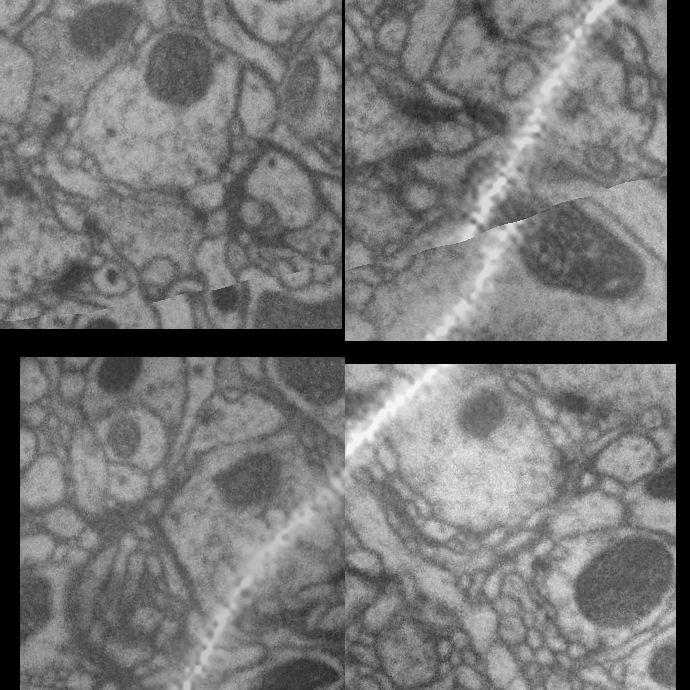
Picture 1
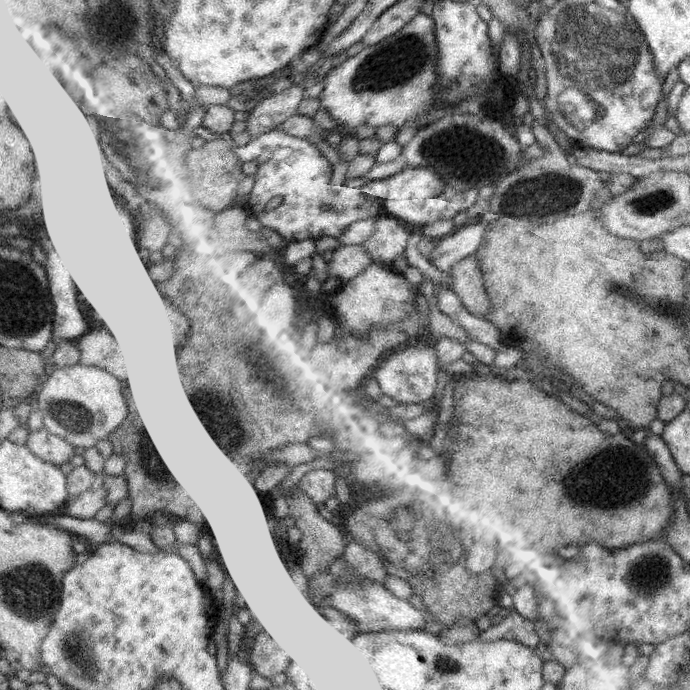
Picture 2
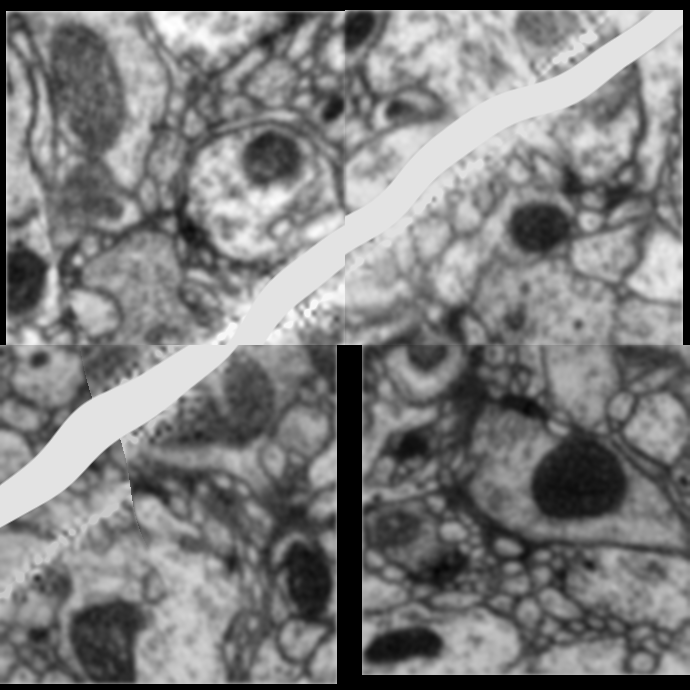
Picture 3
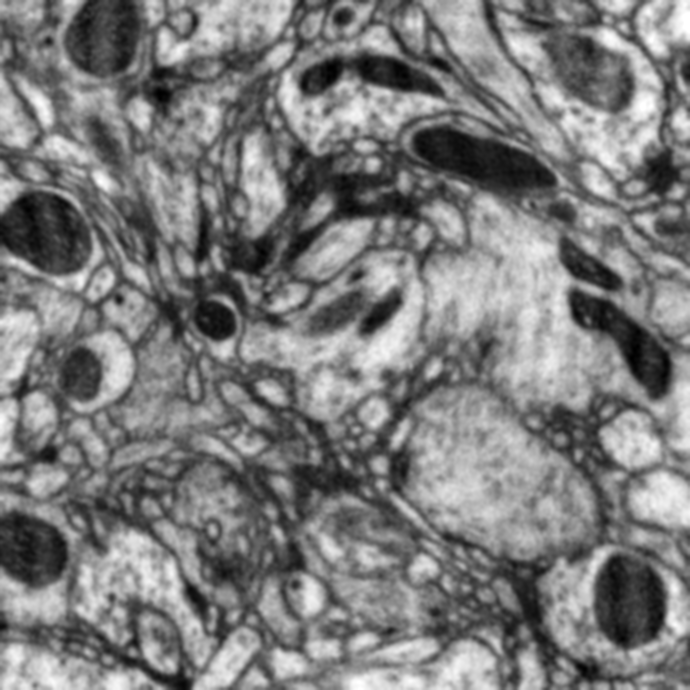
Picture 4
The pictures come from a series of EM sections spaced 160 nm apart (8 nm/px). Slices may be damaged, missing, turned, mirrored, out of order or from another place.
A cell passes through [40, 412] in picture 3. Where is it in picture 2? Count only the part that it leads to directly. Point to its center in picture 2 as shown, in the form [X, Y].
[44, 444]

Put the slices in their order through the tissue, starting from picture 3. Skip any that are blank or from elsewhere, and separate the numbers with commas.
3, 2, 4, 1

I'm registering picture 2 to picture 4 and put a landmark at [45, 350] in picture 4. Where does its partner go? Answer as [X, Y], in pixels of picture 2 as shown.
[21, 403]

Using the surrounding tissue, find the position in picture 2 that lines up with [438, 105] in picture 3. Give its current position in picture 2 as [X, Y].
[464, 132]

